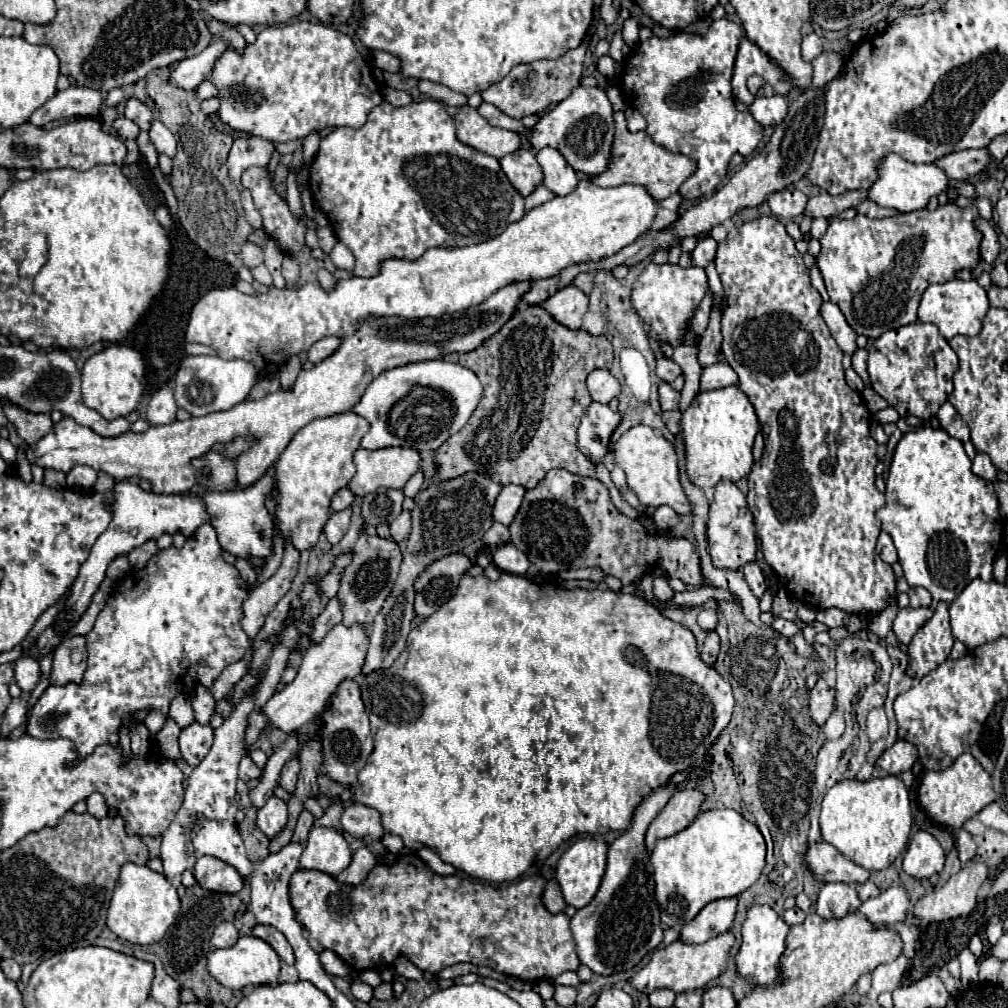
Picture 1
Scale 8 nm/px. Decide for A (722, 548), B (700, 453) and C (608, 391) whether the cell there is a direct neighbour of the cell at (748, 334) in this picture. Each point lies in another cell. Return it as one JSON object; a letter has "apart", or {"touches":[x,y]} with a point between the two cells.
{"A":{"touches":[752,515]},"B":{"touches":[752,405]},"C":"apart"}

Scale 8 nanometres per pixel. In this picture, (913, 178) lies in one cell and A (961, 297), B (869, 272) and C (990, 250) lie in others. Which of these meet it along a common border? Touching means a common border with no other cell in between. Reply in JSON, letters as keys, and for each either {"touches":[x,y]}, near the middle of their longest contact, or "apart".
{"A":"apart","B":{"touches":[914,210]},"C":"apart"}

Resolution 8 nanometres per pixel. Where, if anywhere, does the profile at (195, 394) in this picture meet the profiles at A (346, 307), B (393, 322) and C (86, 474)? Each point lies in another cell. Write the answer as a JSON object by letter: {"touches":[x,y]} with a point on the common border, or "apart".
{"A":{"touches":[240,359]},"B":{"touches":[218,411]},"C":"apart"}

